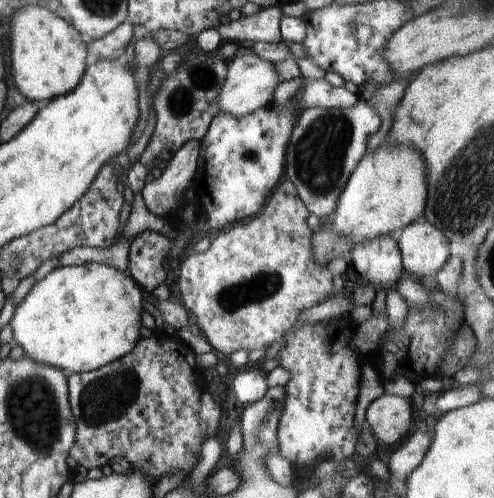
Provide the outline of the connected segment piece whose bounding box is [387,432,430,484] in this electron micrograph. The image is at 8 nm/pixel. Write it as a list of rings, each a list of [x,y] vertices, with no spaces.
[[[414,432],[404,444],[394,450],[387,464],[390,476],[399,481],[408,482],[408,476],[420,466],[422,459],[430,448],[430,436],[424,432]]]

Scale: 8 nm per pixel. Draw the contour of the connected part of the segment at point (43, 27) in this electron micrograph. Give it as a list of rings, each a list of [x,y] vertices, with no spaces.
[[[26,6],[12,14],[12,72],[18,90],[28,101],[49,102],[58,96],[70,94],[83,79],[86,55],[87,44],[82,41],[74,25],[70,26],[45,6]]]

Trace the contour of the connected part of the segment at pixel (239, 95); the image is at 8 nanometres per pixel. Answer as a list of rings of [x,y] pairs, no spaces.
[[[256,53],[234,56],[228,60],[226,80],[218,92],[218,106],[226,114],[232,114],[234,118],[242,118],[246,114],[252,114],[258,108],[270,105],[275,89],[282,82],[282,77],[275,70],[274,64]]]

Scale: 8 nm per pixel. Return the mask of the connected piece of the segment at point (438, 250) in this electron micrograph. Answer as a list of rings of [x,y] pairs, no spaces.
[[[425,218],[414,220],[396,234],[404,273],[417,280],[436,274],[450,256],[449,240]]]

